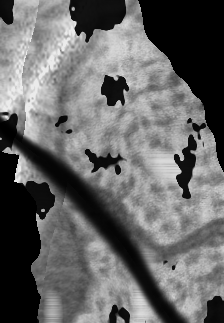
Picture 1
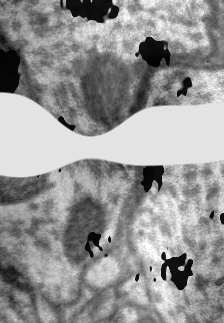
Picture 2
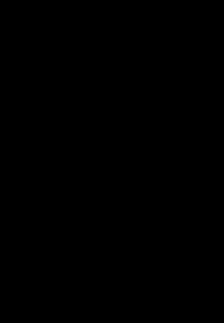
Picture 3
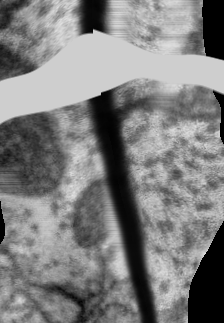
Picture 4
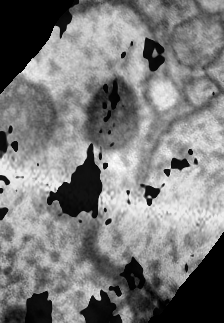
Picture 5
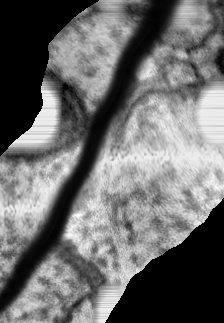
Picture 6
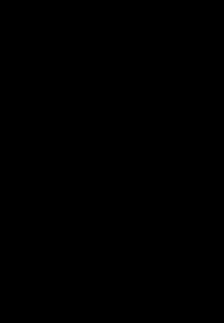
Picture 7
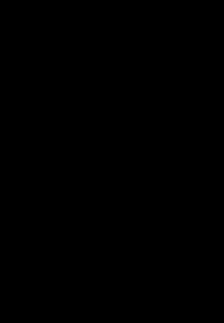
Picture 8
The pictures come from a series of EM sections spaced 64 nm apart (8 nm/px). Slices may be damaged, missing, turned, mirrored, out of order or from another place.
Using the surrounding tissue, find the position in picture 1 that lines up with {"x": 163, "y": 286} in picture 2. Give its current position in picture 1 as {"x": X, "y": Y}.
{"x": 83, "y": 104}

